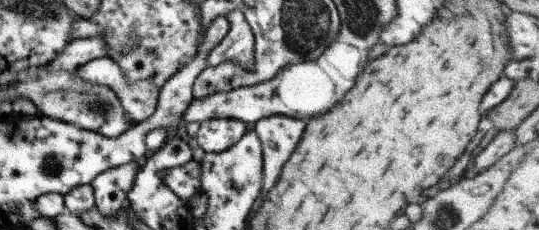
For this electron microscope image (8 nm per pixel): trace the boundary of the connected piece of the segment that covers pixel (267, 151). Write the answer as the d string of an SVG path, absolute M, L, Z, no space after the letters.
M269 115L259 119L249 127L261 142L262 182L260 185L261 201L264 200L283 164L287 162L293 150L298 146L303 129L304 119L289 118L284 115Z

